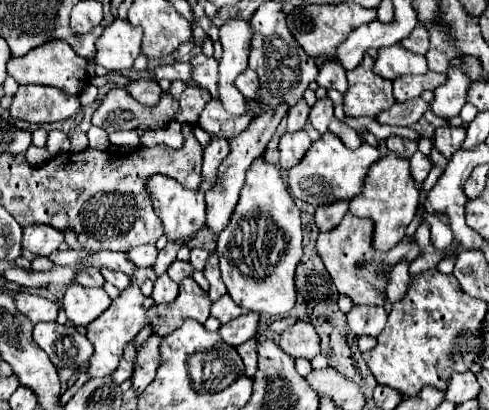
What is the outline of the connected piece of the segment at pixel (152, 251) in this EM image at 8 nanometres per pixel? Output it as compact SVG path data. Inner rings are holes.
M152 244L146 246L136 246L128 252L128 260L132 260L132 264L136 264L136 268L148 268L154 264L158 256L158 248Z

